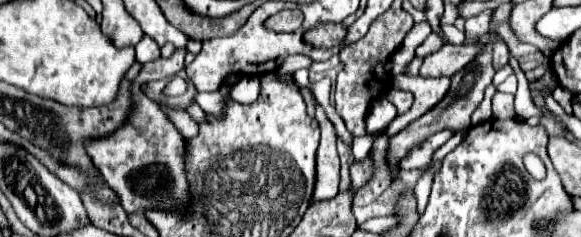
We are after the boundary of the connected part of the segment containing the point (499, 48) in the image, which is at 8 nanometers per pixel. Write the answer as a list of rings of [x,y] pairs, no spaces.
[[[499,38],[499,40],[491,40],[489,46],[493,48],[493,68],[501,70],[503,66],[509,64],[509,48],[507,44]]]

